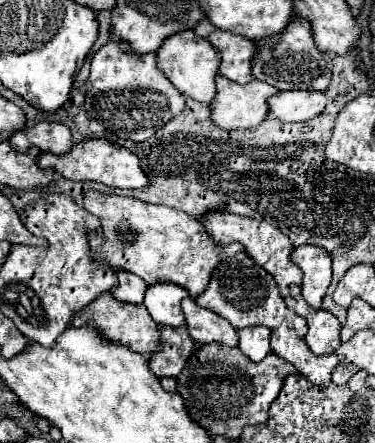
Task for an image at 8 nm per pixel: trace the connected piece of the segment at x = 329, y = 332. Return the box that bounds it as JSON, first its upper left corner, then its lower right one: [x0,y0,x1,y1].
[284,285,340,355]

